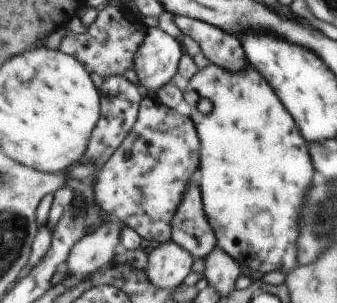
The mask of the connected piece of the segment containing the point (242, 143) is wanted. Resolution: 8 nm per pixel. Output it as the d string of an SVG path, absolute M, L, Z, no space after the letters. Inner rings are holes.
M250 61L247 64L241 72L229 72L227 68L209 63L193 76L184 90L185 101L190 105L190 117L198 126L202 141L202 160L194 180L201 187L207 220L215 230L218 246L248 268L262 274L278 270L285 275L297 267L295 242L299 236L299 210L307 190L311 188L313 161L309 144L297 130L295 122L275 92L263 80L263 74L253 68ZM202 98L211 101L213 105L209 114L197 110L197 104Z

